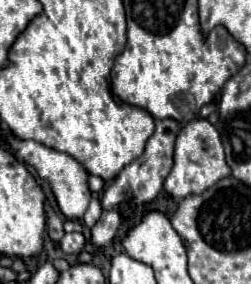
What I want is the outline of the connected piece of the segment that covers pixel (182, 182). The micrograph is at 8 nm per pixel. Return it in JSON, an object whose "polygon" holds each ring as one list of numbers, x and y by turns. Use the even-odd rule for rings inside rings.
{"polygon":[[194,119,182,127,174,149,174,167,164,181,164,189,174,197,182,199,194,193,206,191,210,185,218,183,222,177,230,175,230,167,224,161,224,149,218,131,206,119]]}

